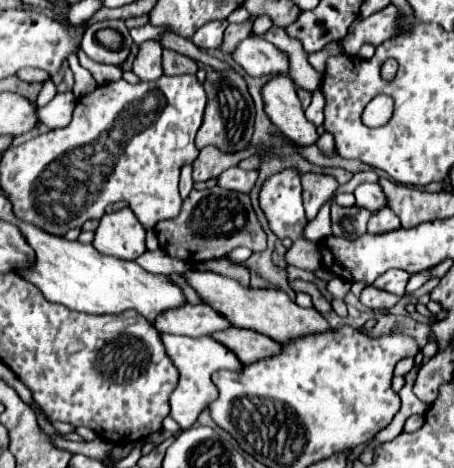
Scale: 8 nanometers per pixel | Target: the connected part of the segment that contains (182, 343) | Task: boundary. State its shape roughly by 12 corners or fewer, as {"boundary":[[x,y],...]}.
{"boundary":[[162,333],[180,371],[170,417],[188,429],[218,397],[212,375],[242,371],[214,337]]}

